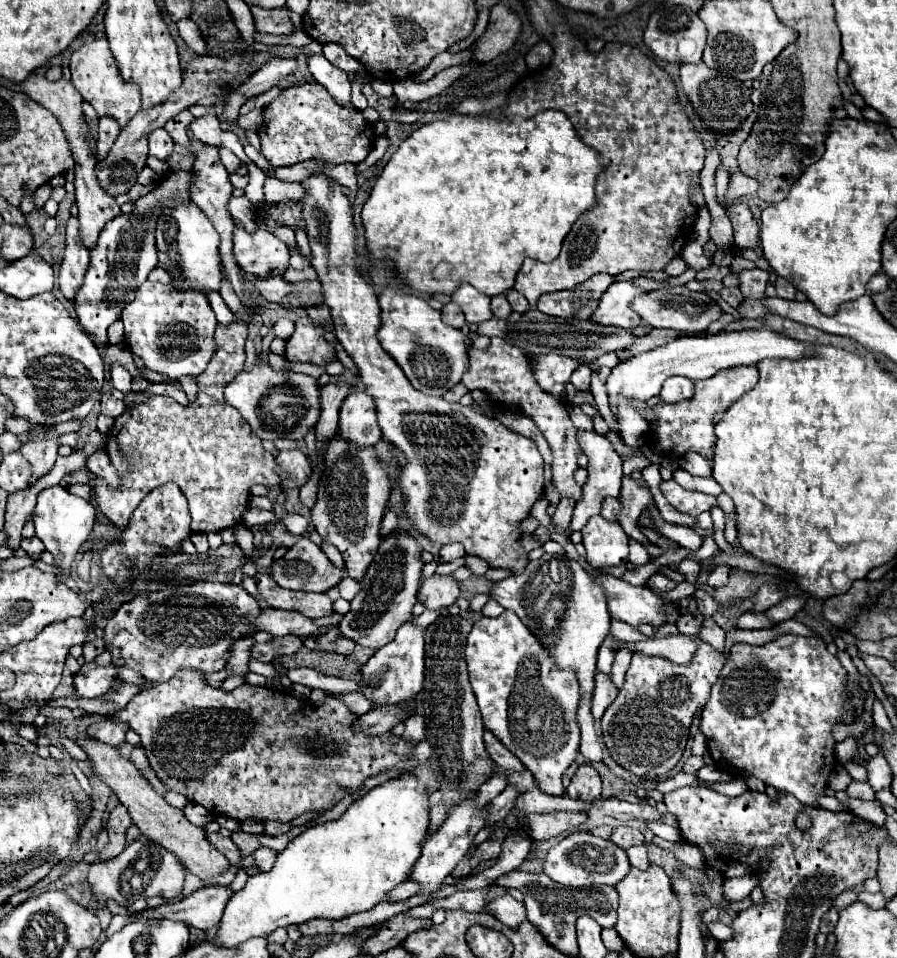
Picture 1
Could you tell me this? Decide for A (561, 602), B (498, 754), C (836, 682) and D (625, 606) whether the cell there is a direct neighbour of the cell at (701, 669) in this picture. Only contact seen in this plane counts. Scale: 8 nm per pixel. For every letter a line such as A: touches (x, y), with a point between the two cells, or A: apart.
A: touches (601, 737)
B: apart
C: touches (713, 684)
D: apart

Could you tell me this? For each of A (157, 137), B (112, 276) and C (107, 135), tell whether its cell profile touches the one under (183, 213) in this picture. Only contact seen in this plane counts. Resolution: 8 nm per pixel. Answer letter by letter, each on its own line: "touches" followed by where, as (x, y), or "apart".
A: apart
B: touches (155, 234)
C: apart

